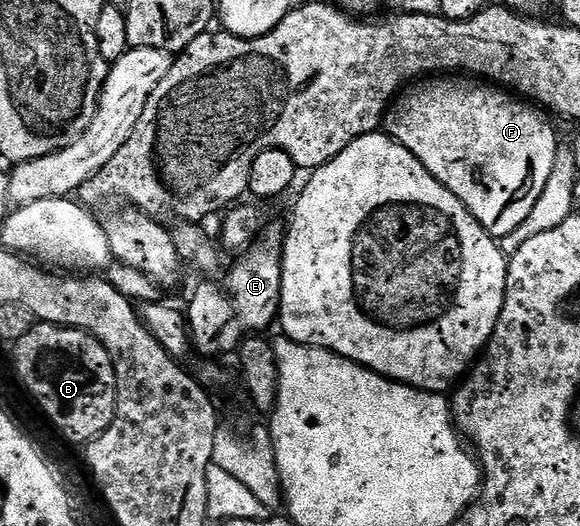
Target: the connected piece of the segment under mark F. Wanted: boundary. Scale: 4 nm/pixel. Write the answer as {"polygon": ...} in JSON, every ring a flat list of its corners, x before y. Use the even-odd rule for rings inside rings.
{"polygon":[[436,75,408,88,391,102,387,110,387,136,406,146,423,163,426,171,446,186,493,237,503,239,520,224,523,226,528,220,534,194,543,188,555,161,558,137,551,123,543,117,545,114,535,104,525,103,507,88,460,75]]}

